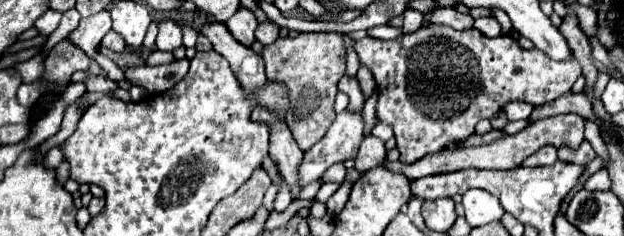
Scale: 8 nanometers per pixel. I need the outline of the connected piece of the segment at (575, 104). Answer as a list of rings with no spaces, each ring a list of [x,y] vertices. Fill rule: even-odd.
[[[570,92],[564,94],[560,100],[552,102],[552,104],[544,104],[544,106],[536,108],[530,114],[530,120],[538,120],[538,118],[552,116],[552,114],[562,114],[562,112],[576,112],[582,118],[590,118],[590,120],[598,122],[596,116],[594,116],[594,112],[592,112],[590,102],[586,102],[586,96],[582,96],[582,94],[570,94]]]

